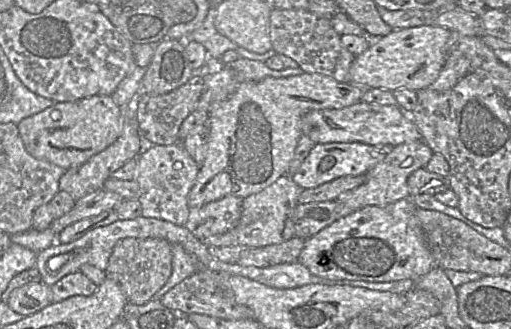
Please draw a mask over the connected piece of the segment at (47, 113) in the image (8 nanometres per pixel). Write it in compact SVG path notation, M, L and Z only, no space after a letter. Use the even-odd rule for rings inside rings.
M95 95L71 102L54 102L45 110L22 119L17 127L32 157L67 170L85 163L118 139L123 128L123 110L111 96Z

